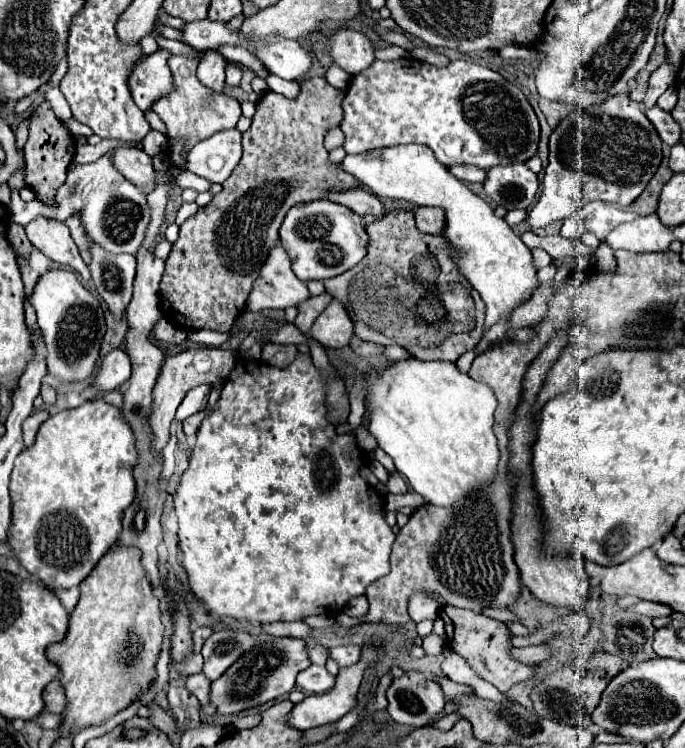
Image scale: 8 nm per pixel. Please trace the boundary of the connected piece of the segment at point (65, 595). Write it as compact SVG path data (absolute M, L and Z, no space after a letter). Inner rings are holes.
M72 587L72 589L66 589L66 591L54 591L56 597L60 599L60 603L66 607L66 611L70 613L76 603L78 603L78 597L80 597L80 589L78 587Z

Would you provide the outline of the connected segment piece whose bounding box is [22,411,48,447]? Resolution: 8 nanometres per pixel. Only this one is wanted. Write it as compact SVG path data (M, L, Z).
M36 411L32 413L24 423L22 423L22 433L24 433L24 447L32 447L34 439L36 439L36 433L38 433L38 427L48 419L48 413L46 411Z

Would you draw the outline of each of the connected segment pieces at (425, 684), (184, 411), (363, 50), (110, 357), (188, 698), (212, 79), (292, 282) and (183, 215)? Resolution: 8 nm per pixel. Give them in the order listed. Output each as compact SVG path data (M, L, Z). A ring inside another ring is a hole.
M410 671L392 681L386 691L388 713L396 723L424 727L444 709L444 693L438 683L424 677L420 671Z
M198 385L198 387L190 389L190 391L186 393L184 401L180 403L178 411L176 411L176 419L178 419L178 421L184 421L186 417L190 417L190 415L194 415L196 411L200 411L200 409L206 405L206 401L208 401L210 391L212 391L212 385Z
M338 29L326 39L326 51L334 65L344 69L348 75L358 75L374 63L374 43L360 31Z
M114 349L102 361L102 367L96 373L94 385L102 391L112 391L112 389L116 389L128 381L130 371L132 371L132 367L130 367L130 357L126 355L126 351Z
M172 675L168 685L168 703L172 707L172 715L180 723L182 731L196 727L200 723L200 703L184 685L186 675Z
M208 51L204 53L200 65L198 65L198 79L202 85L206 85L208 89L222 93L224 89L224 69L226 69L228 61L224 55L220 55L218 51Z
M276 245L270 251L258 279L254 281L246 309L248 311L288 309L296 307L298 303L310 297L312 295L306 283L292 273L288 253L282 249L282 245Z
M184 203L176 215L176 225L182 225L188 217L192 217L194 213L198 211L198 205L196 203Z

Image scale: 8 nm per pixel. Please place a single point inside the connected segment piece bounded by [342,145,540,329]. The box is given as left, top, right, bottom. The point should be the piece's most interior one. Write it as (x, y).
(489, 254)

